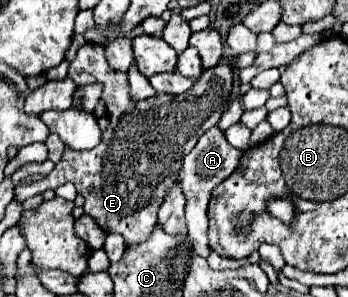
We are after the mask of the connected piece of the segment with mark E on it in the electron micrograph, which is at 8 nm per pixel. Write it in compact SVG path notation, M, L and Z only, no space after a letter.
M86 43L84 47L78 49L76 59L68 67L68 75L76 85L90 85L90 83L100 83L102 89L102 101L106 103L108 111L108 129L102 133L102 143L90 151L74 151L74 149L64 149L62 159L54 165L52 173L38 183L32 185L18 185L16 187L16 199L24 201L32 195L38 195L46 189L56 189L64 185L64 181L72 181L76 185L76 191L86 199L84 201L84 213L96 219L96 223L106 231L106 233L120 233L128 245L132 243L142 243L150 237L154 225L158 223L158 209L162 205L162 199L166 191L172 187L172 183L178 179L178 171L182 167L182 159L190 149L196 145L198 137L214 127L220 121L220 115L228 107L228 97L232 89L232 67L228 63L220 63L214 69L206 69L200 77L208 79L198 79L186 93L182 95L154 95L144 101L132 101L130 97L130 85L126 73L116 73L104 57L104 49L96 43Z

